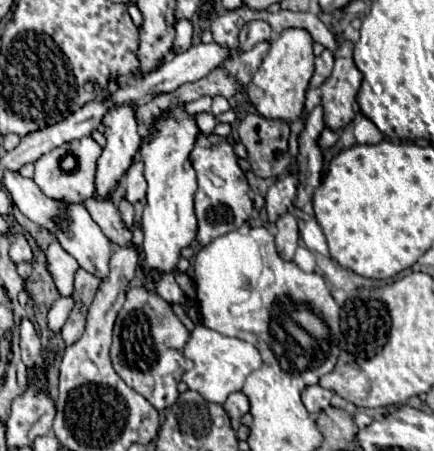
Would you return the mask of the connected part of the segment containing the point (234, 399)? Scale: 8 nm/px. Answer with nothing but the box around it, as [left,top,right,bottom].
[224,392,248,431]

